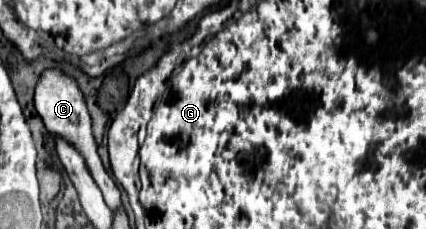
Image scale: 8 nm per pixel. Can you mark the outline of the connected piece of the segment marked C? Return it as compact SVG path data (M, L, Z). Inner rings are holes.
M46 70L38 84L36 84L36 96L34 96L34 104L36 104L36 110L40 114L40 118L44 120L44 126L46 130L56 136L56 138L64 138L66 142L70 142L84 158L94 182L98 184L98 188L102 190L104 194L104 202L108 204L108 208L112 212L120 210L122 208L122 200L120 200L120 190L118 186L114 184L114 180L108 176L108 172L104 170L102 166L102 160L98 156L98 150L96 150L96 140L92 136L92 120L90 120L90 114L88 114L88 108L86 108L86 102L84 102L84 96L76 84L76 80L64 76L60 70Z

